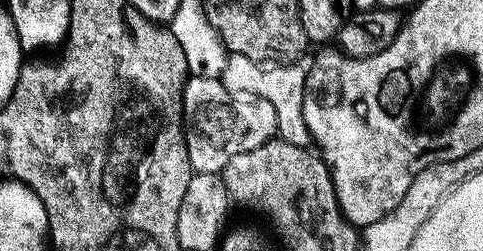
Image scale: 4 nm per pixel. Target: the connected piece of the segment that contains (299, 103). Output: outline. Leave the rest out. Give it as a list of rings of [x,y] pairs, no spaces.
[[[230,54],[227,57],[220,81],[234,94],[249,96],[257,100],[263,98],[276,108],[277,137],[288,144],[309,147],[312,142],[310,128],[306,123],[308,105],[305,96],[308,93],[308,70],[301,61],[284,62],[281,64],[267,64],[257,62],[246,56]]]

